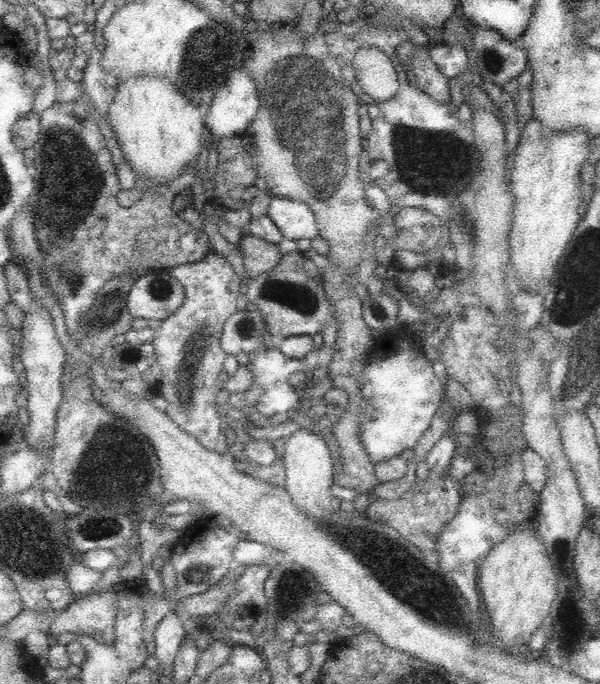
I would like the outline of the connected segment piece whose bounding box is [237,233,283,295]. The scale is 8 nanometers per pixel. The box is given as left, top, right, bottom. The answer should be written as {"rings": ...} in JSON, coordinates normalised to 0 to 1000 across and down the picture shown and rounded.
{"rings":[[[407,341],[398,351],[395,368],[403,374],[412,398],[412,408],[402,412],[398,424],[403,431],[412,428],[413,412],[420,406],[453,395],[468,382],[472,373],[462,357],[412,341]]]}

